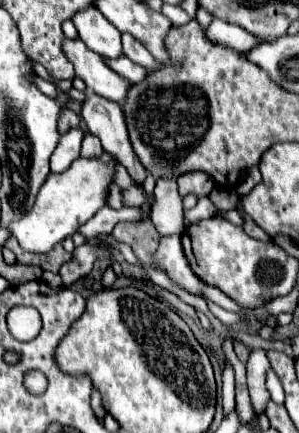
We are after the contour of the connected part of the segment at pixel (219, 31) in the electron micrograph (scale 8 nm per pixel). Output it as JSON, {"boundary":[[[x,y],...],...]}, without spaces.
{"boundary":[[[212,19],[212,23],[206,29],[206,39],[214,45],[222,45],[228,47],[232,51],[240,51],[240,53],[248,53],[258,39],[254,35],[248,35],[248,31],[244,31],[242,27],[224,23],[222,19]]]}

